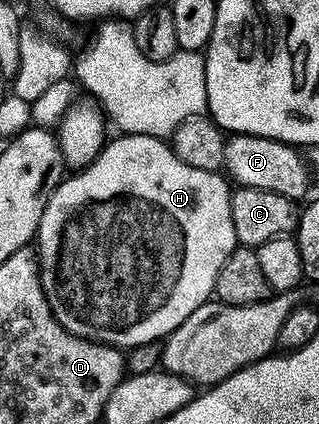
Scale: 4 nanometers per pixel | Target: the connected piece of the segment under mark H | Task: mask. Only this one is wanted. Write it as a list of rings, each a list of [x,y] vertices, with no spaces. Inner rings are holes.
[[[138,134],[116,137],[118,138],[115,141],[114,138],[107,140],[93,163],[85,169],[77,170],[73,174],[75,177],[67,176],[54,188],[38,224],[36,256],[42,279],[42,290],[46,292],[46,298],[55,319],[72,335],[83,337],[85,341],[95,341],[98,345],[110,345],[113,349],[129,351],[137,345],[150,345],[158,340],[161,342],[170,336],[172,330],[180,327],[180,323],[184,323],[184,319],[188,319],[188,315],[192,315],[196,307],[211,300],[216,275],[220,267],[224,267],[224,259],[228,259],[230,252],[238,245],[238,240],[236,231],[232,227],[232,207],[230,206],[232,189],[221,172],[200,170],[181,162],[171,146],[161,137]]]

